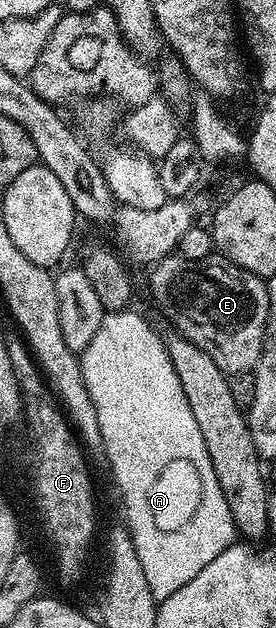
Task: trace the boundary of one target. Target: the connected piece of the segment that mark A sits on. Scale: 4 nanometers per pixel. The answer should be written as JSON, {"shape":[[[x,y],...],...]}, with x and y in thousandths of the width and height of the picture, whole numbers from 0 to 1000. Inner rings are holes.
{"shape":[[[486,494],[449,497],[384,497],[344,538],[330,538],[330,551],[290,562],[293,594],[315,615],[315,627],[344,646],[344,666],[359,666],[359,691],[373,709],[373,721],[395,731],[395,745],[409,750],[409,764],[438,782],[438,796],[453,801],[460,839],[482,857],[482,868],[504,882],[504,901],[518,901],[518,914],[533,914],[533,933],[554,936],[554,954],[580,959],[620,952],[649,933],[678,933],[750,895],[793,889],[808,876],[822,876],[851,863],[862,852],[851,831],[837,825],[837,812],[822,812],[822,793],[808,793],[808,780],[793,780],[793,761],[779,761],[779,742],[764,742],[764,723],[750,723],[750,704],[736,704],[736,689],[721,685],[721,672],[707,672],[707,659],[692,659],[692,646],[678,646],[678,627],[663,627],[663,615],[649,615],[649,596],[634,596],[634,583],[620,583],[620,570],[598,556],[594,540]]]}

